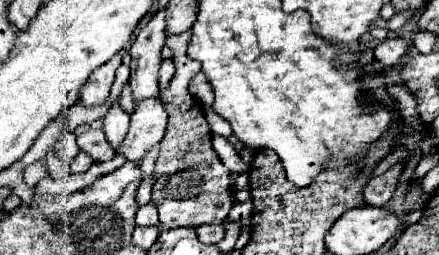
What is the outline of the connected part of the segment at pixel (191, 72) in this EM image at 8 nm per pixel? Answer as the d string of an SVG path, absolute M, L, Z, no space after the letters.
M187 53L175 55L173 61L177 73L169 89L159 91L159 97L163 99L169 113L169 123L161 141L159 161L155 165L155 173L159 175L159 179L153 185L151 201L159 209L159 221L163 229L223 223L223 219L229 215L229 209L233 207L229 171L211 145L211 129L205 121L203 105L187 91L189 81L201 71L201 63L189 59Z

